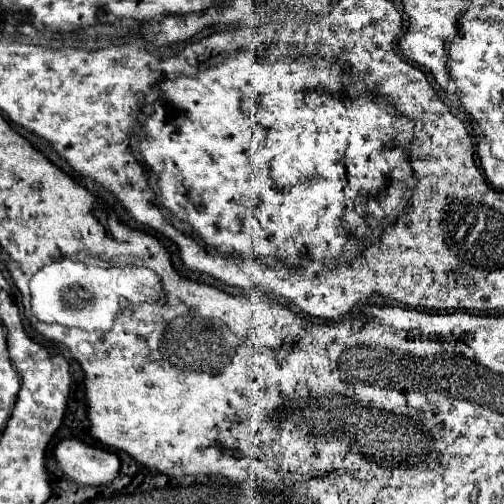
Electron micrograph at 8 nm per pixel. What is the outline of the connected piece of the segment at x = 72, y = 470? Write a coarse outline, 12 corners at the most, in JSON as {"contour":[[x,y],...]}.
{"contour":[[61,441],[57,469],[81,487],[107,485],[119,473],[115,453]]}

